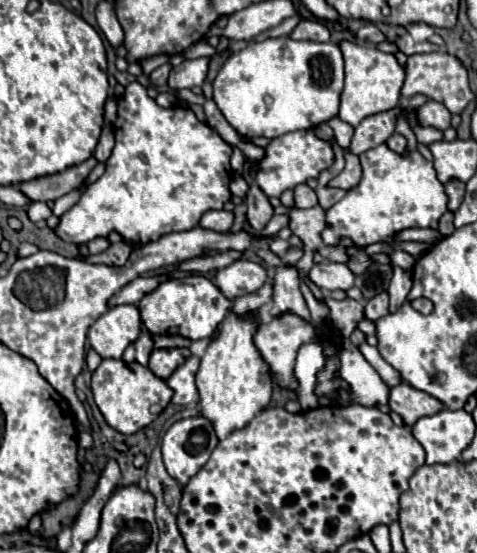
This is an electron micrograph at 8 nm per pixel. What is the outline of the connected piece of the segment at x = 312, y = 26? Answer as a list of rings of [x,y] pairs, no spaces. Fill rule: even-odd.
[[[304,20],[300,22],[294,32],[290,34],[294,40],[314,40],[314,42],[328,42],[330,40],[330,30],[322,22],[314,20]]]

